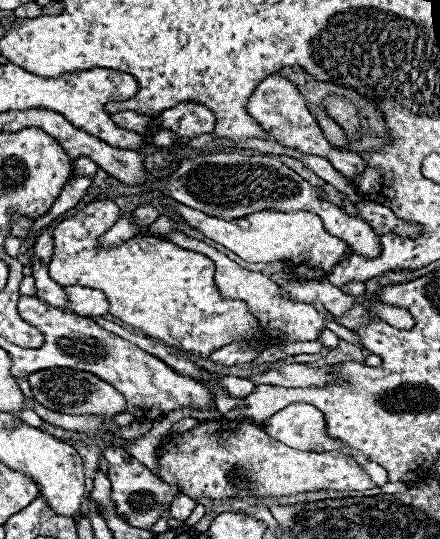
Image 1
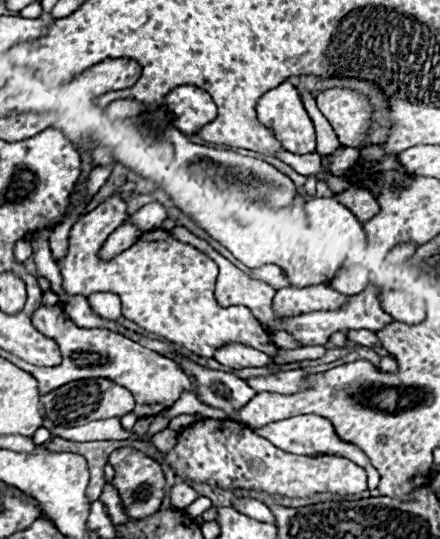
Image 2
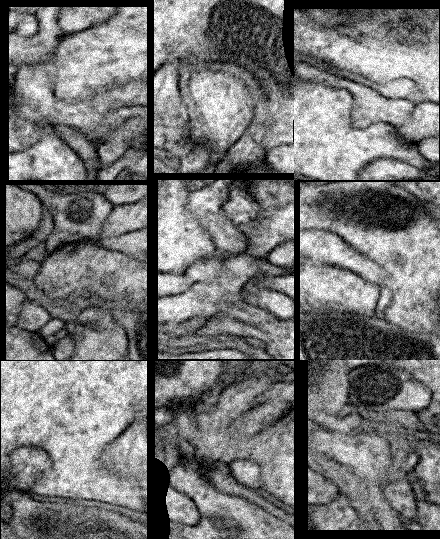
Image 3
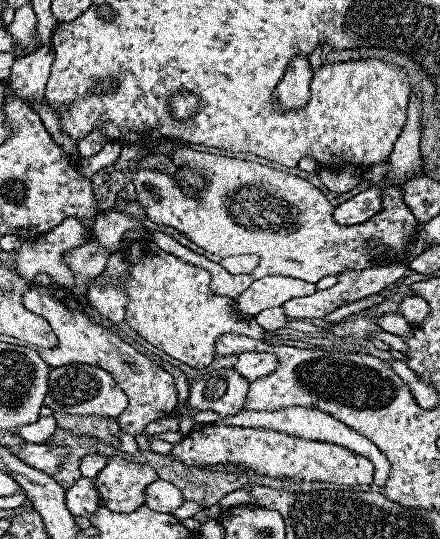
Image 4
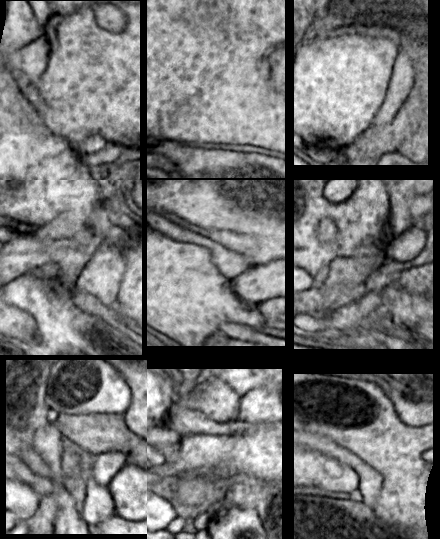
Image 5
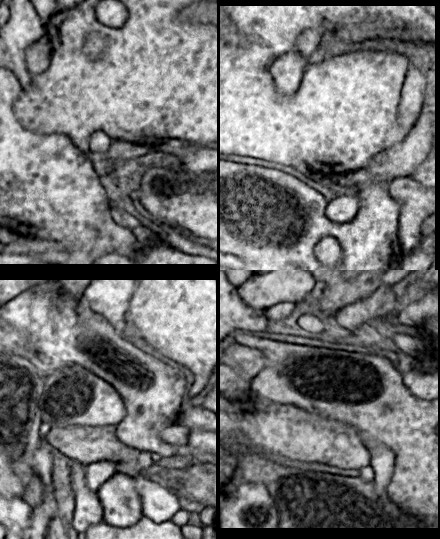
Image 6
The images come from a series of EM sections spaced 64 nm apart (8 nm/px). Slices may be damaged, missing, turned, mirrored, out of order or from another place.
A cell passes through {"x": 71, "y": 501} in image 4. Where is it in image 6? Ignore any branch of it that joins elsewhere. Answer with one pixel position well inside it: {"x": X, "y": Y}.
{"x": 88, "y": 511}

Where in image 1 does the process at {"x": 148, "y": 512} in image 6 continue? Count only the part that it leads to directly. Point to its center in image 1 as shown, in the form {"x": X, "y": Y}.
{"x": 182, "y": 508}

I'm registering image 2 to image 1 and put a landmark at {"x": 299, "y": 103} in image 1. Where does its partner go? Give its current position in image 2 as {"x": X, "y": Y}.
{"x": 299, "y": 111}

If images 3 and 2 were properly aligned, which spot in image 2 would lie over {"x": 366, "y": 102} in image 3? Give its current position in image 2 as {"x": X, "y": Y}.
{"x": 230, "y": 281}

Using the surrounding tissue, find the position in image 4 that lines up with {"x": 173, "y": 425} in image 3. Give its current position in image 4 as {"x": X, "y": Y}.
{"x": 24, "y": 252}

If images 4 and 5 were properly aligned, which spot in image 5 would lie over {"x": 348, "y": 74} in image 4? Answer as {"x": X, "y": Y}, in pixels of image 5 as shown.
{"x": 332, "y": 59}

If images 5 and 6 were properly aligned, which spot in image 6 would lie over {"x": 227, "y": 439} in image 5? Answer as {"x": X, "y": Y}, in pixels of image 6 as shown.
{"x": 237, "y": 417}

